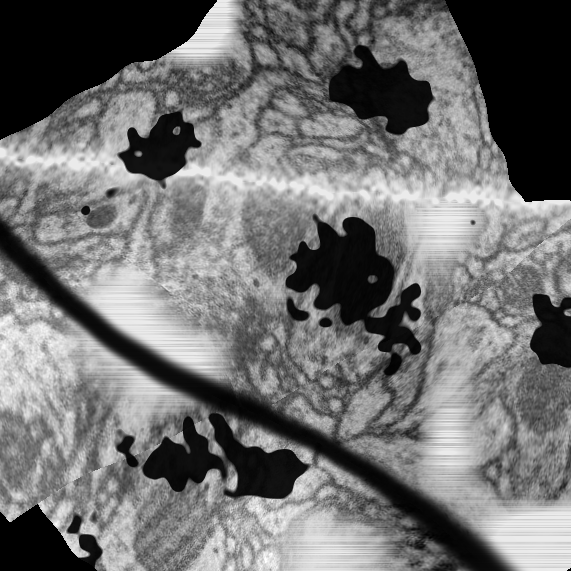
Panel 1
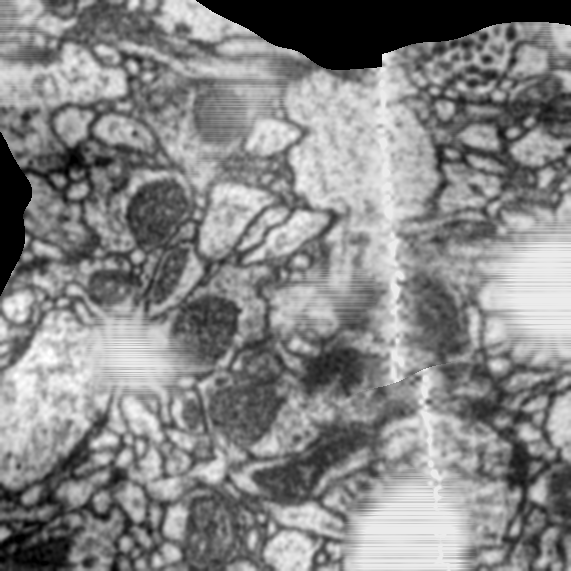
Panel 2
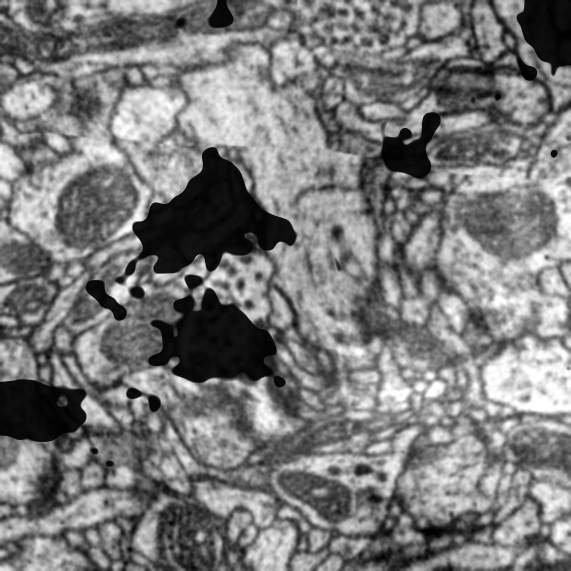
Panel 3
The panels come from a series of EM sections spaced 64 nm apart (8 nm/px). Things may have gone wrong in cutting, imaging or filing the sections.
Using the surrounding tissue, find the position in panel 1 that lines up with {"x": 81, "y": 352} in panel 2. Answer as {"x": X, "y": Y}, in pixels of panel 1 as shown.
{"x": 432, "y": 136}

